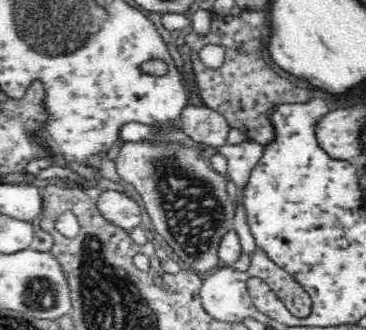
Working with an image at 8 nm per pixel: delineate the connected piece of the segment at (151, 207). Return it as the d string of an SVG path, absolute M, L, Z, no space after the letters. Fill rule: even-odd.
M124 141L115 159L118 175L138 191L156 232L162 236L176 256L188 265L188 270L194 270L198 274L220 267L218 244L226 233L234 229L234 210L237 204L236 200L226 192L224 176L211 170L208 159L200 158L202 151L174 143L152 145L152 143Z

